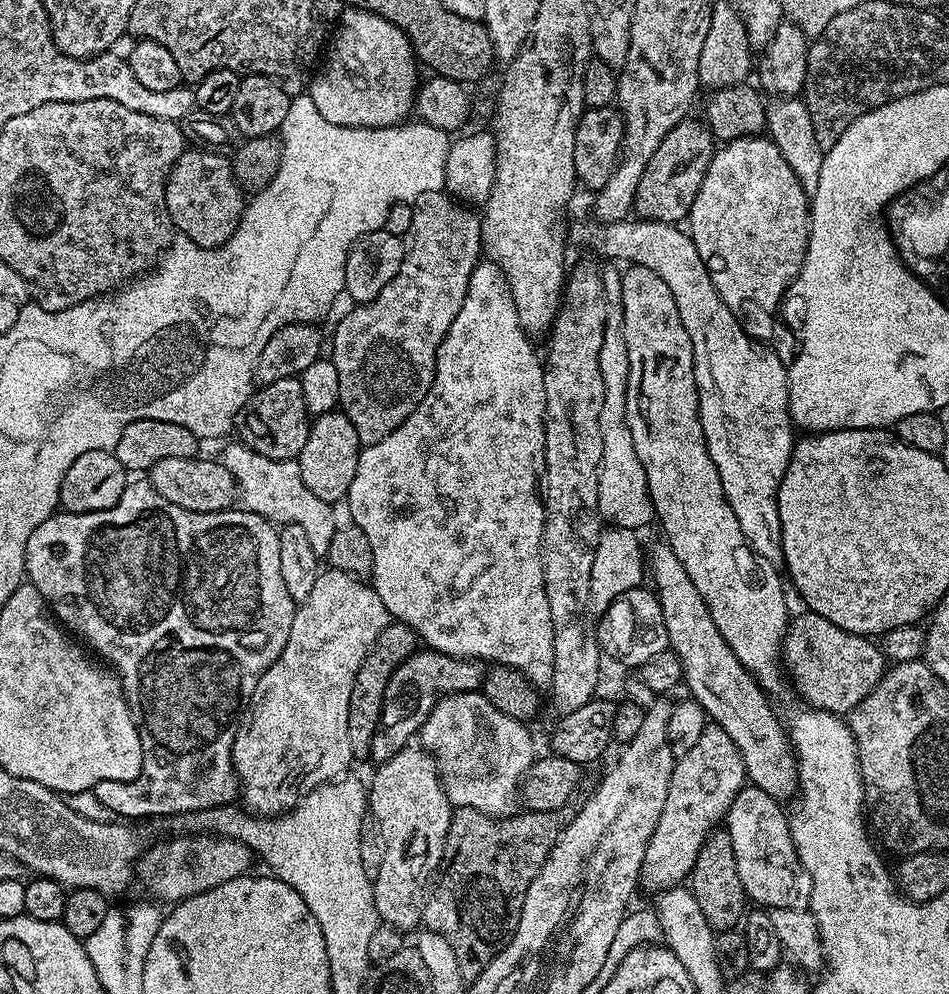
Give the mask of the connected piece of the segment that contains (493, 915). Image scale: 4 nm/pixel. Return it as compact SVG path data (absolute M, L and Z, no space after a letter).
M456 808L453 811L448 841L444 843L442 867L431 885L422 924L427 931L442 934L442 938L454 946L454 954L458 954L465 977L479 976L481 970L514 938L522 918L526 890L530 890L530 882L534 882L542 870L554 843L552 820L547 812L531 810L503 818L487 816L473 808Z

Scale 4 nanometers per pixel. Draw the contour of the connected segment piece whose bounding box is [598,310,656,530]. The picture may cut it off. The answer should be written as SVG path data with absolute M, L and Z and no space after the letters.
M616 310L609 311L608 323L604 327L600 369L604 387L604 405L600 419L602 462L598 474L598 515L605 525L641 530L640 528L646 527L651 520L653 523L656 511L648 493L646 470L638 458L638 450L634 450L634 438L630 436L630 426L626 422L630 358L626 354L622 316Z

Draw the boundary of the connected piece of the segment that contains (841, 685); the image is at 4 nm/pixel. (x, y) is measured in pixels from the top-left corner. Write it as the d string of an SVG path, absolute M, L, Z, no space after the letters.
M801 611L801 616L791 617L788 632L784 635L782 645L782 664L789 677L796 679L796 692L803 703L810 708L820 708L824 712L850 714L878 686L884 677L886 661L880 645L875 639L858 634L850 634L842 630L842 626L834 626L830 618L822 618L817 612Z

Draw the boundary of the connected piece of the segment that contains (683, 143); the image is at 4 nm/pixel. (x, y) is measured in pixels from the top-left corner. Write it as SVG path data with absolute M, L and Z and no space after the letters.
M685 118L662 138L658 150L654 150L654 158L642 170L642 182L638 182L638 194L634 205L637 217L656 220L660 224L675 224L687 221L688 212L694 206L694 198L698 198L698 190L702 186L702 178L706 178L706 170L710 166L712 156L718 144L707 123L700 124L693 118Z

